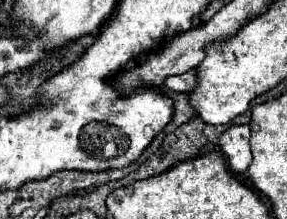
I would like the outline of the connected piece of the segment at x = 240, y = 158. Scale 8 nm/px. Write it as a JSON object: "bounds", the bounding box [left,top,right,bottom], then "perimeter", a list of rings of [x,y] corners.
{"bounds":[218,125,252,173],"perimeter":[[[234,125],[228,127],[220,139],[218,145],[228,159],[228,165],[236,173],[244,173],[252,161],[250,153],[250,127],[248,125]]]}

